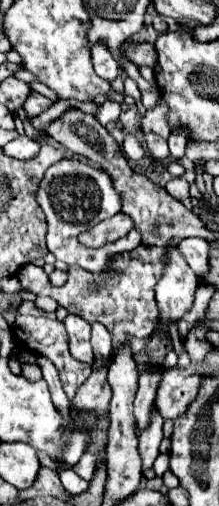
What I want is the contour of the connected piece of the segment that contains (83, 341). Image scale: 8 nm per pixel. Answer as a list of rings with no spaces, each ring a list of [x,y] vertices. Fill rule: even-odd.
[[[68,315],[64,319],[64,325],[66,325],[66,331],[68,331],[68,337],[70,337],[70,353],[92,365],[94,361],[94,353],[92,353],[92,347],[90,347],[90,323],[84,321],[80,315]]]

